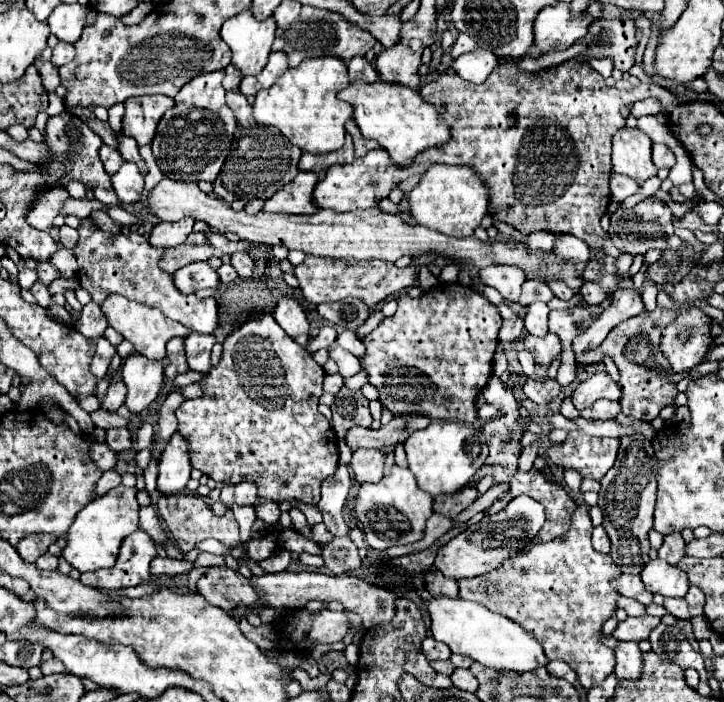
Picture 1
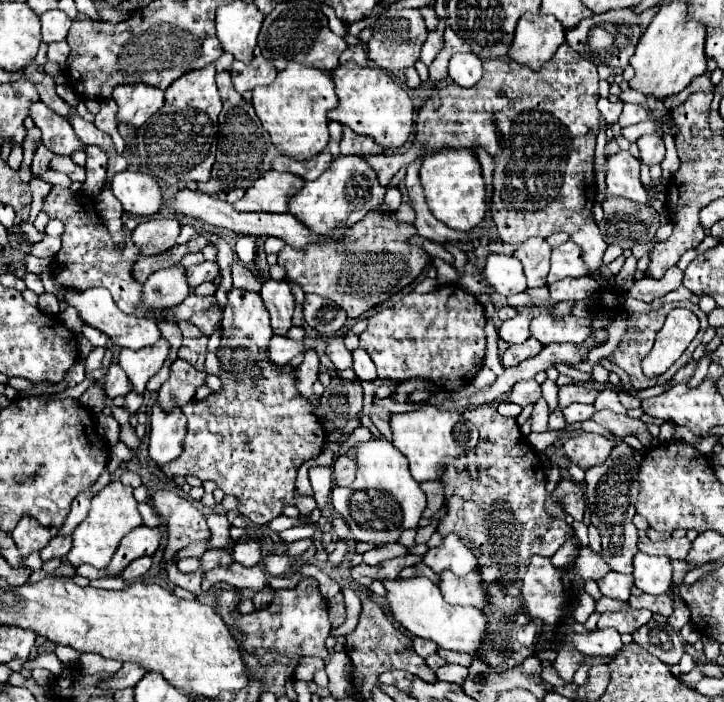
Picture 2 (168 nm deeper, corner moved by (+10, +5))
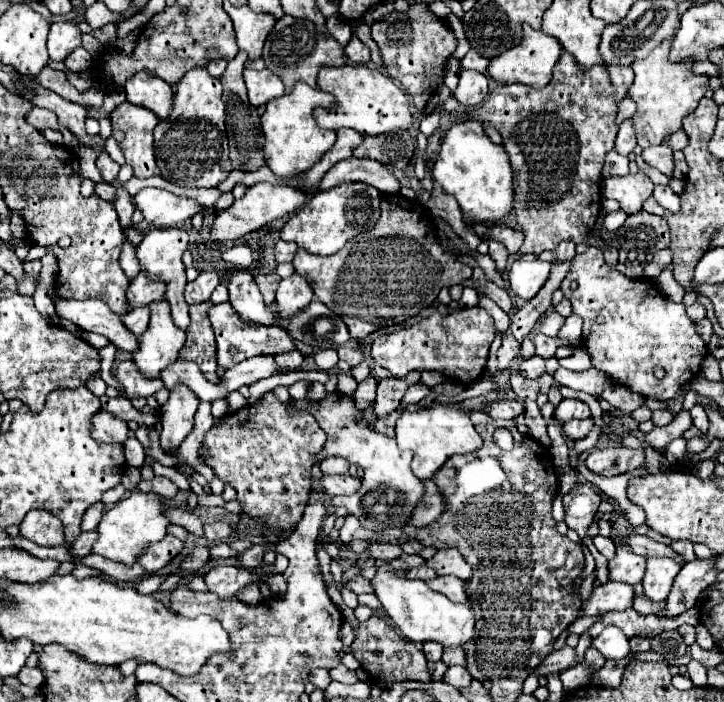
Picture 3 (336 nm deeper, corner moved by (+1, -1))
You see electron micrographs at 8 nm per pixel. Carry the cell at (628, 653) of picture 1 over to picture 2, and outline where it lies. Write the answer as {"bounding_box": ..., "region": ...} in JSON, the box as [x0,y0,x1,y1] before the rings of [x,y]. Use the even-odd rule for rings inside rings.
{"bounding_box":[569,628,623,656],"region":[[[613,628],[593,630],[587,634],[573,634],[569,642],[577,652],[591,654],[591,656],[611,656],[623,648],[621,634]]]}

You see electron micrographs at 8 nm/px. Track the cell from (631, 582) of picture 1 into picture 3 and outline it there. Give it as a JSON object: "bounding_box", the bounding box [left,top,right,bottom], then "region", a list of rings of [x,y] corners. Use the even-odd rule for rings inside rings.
{"bounding_box":[582,582,634,616],"region":[[[606,582],[596,586],[590,598],[584,602],[582,616],[604,614],[612,610],[630,610],[634,598],[634,588],[626,582]]]}

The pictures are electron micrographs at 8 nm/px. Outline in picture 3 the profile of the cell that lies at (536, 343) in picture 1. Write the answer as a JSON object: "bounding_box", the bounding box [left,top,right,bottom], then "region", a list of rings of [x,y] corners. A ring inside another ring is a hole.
{"bounding_box":[520,356,546,378],"region":[[[532,356],[532,358],[528,358],[520,364],[520,374],[524,378],[538,378],[544,370],[546,370],[544,368],[544,358],[540,358],[540,356]]]}

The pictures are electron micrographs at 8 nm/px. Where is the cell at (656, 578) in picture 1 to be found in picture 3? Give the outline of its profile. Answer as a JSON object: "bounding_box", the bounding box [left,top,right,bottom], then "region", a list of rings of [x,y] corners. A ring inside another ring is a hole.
{"bounding_box":[642,558,680,602],"region":[[[650,558],[646,562],[646,574],[642,580],[644,594],[654,602],[664,602],[670,594],[672,582],[680,572],[680,564],[670,558]]]}

